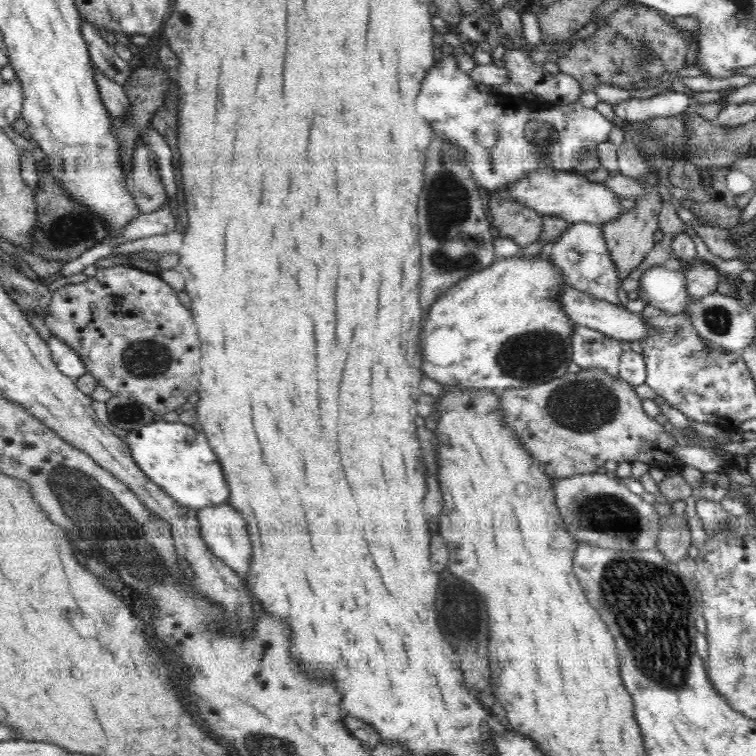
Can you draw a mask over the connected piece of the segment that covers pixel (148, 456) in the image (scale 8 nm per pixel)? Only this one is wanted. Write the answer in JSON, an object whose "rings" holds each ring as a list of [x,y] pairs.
{"rings":[[[170,417],[162,421],[152,421],[138,430],[129,431],[125,442],[140,470],[180,504],[199,510],[199,508],[219,506],[227,502],[229,486],[223,475],[219,457],[212,450],[204,432],[197,432],[193,426],[187,426],[175,417]]]}

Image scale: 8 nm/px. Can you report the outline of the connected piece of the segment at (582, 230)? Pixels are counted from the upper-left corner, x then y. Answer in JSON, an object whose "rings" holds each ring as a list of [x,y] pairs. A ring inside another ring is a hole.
{"rings":[[[571,223],[570,228],[563,232],[553,245],[548,247],[549,259],[562,272],[566,286],[575,288],[599,300],[619,305],[618,298],[618,270],[612,262],[607,244],[602,236],[602,226],[590,223]],[[575,248],[581,255],[576,263],[572,263],[566,256],[568,250]]]}

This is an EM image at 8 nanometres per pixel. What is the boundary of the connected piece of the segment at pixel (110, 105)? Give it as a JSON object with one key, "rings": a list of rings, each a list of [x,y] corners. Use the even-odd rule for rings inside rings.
{"rings":[[[94,66],[94,71],[95,83],[99,87],[100,99],[102,99],[109,115],[116,117],[116,119],[127,119],[130,114],[130,100],[126,97],[122,85],[112,81],[98,67]]]}

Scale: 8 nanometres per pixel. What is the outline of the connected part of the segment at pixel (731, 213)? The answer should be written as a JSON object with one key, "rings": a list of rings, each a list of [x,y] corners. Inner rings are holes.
{"rings":[[[716,199],[704,203],[694,203],[691,211],[702,223],[712,223],[712,225],[726,228],[740,222],[743,209]]]}

